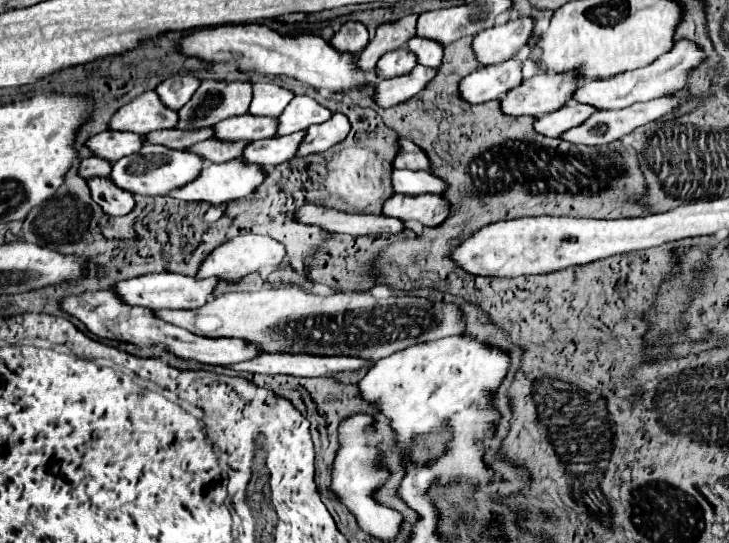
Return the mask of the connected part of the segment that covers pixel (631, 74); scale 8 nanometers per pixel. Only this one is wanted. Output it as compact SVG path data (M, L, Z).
M680 39L668 53L664 53L662 57L658 57L654 63L640 67L640 69L632 69L632 71L624 71L618 73L614 77L608 79L594 79L594 81L582 81L578 85L578 89L574 91L574 101L578 103L586 103L586 105L594 105L598 111L608 111L608 109L622 109L628 107L636 101L650 101L654 97L664 97L668 93L674 93L678 89L684 87L688 73L698 67L704 59L704 53L688 39Z

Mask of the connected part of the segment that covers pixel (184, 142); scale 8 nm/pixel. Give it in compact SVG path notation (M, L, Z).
M212 127L202 129L202 131L176 131L176 129L164 129L164 131L154 131L144 137L144 143L152 145L164 145L168 149L188 149L194 143L200 143L204 139L212 137Z

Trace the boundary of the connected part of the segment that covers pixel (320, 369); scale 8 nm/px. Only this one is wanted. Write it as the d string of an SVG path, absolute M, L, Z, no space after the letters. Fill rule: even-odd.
M264 353L258 359L250 359L238 365L228 365L232 371L262 373L262 375L294 375L294 377L322 377L326 373L338 373L346 369L358 369L366 361L356 357L316 357L316 355L292 355L292 353Z

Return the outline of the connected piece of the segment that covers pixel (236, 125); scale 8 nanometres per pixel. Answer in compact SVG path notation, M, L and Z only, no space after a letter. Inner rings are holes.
M240 115L230 117L218 125L214 125L214 139L218 141L248 141L254 143L258 139L272 137L276 131L276 119L272 117L254 117L254 115Z

